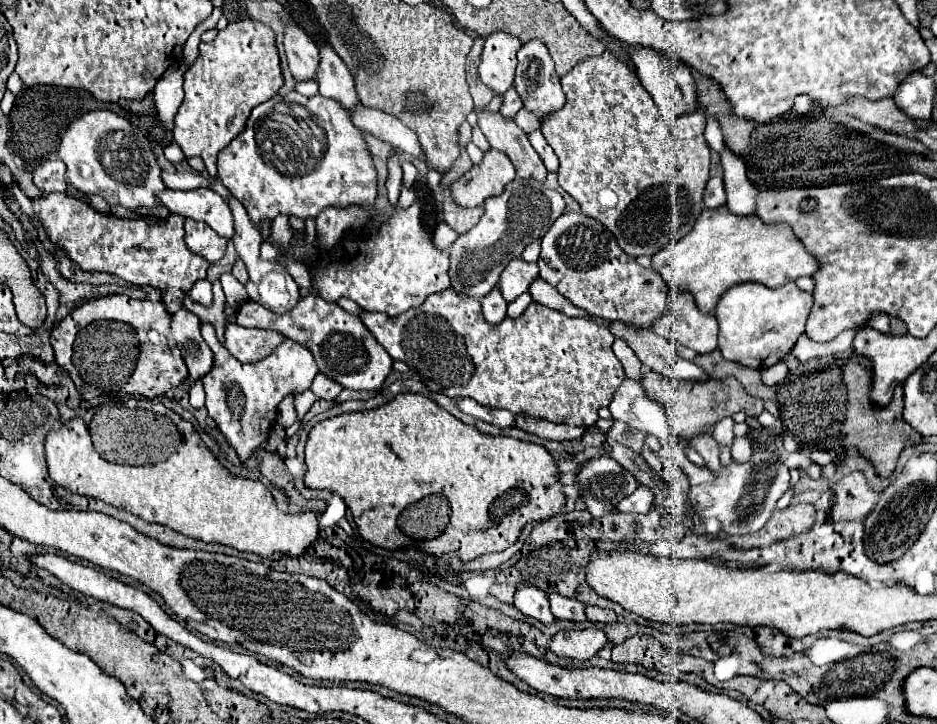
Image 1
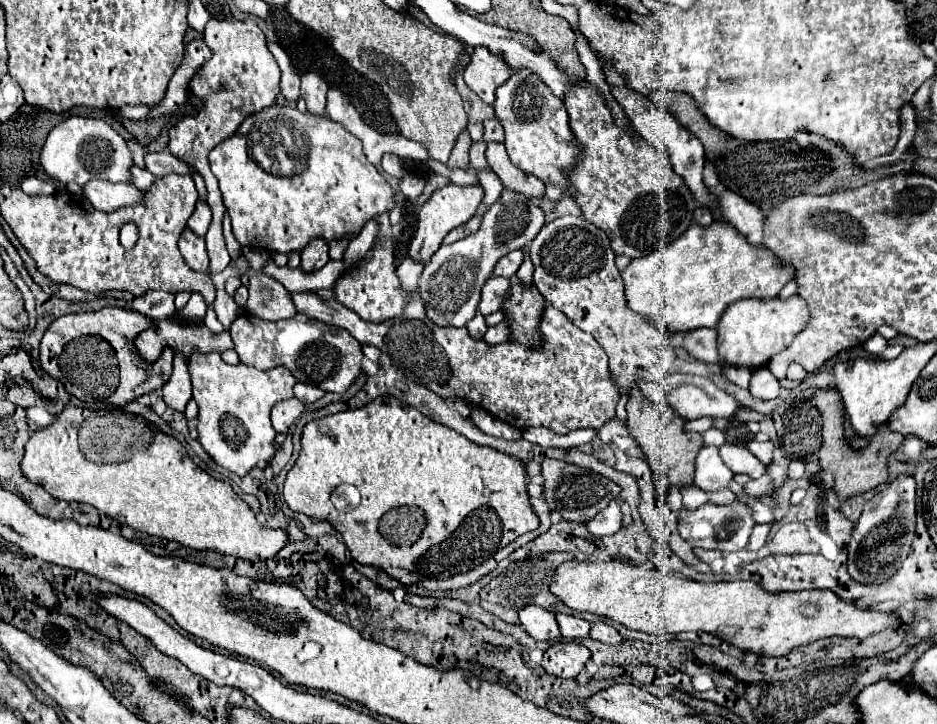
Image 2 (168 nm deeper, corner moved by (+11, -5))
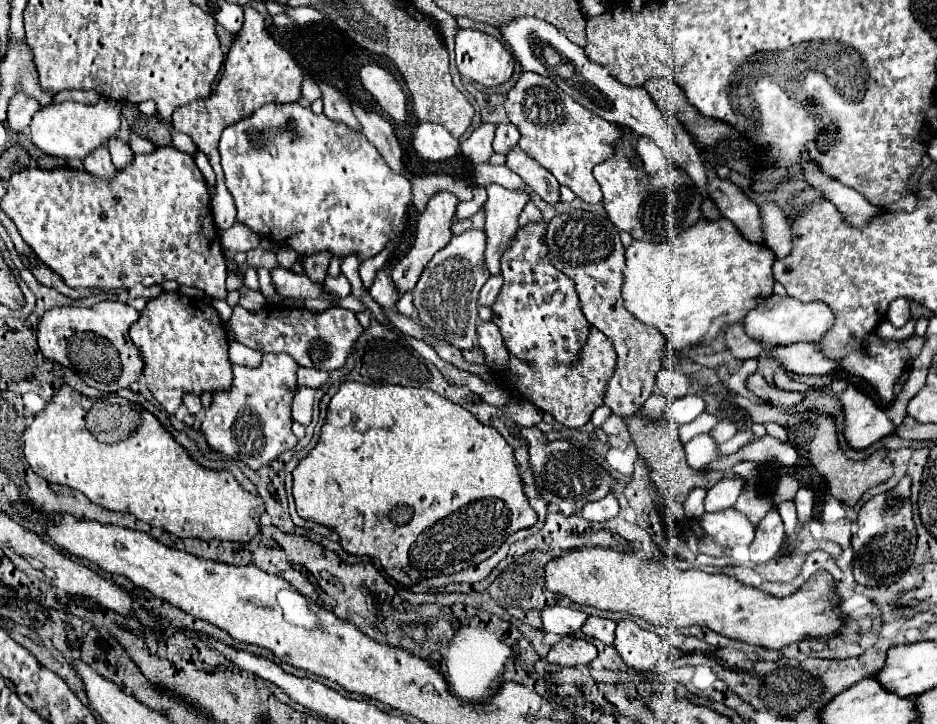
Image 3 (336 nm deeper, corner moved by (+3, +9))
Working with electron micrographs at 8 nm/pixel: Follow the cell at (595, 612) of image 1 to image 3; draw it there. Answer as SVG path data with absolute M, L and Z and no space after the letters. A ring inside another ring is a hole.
M620 620L616 626L616 650L624 664L636 672L658 672L660 664L670 660L670 644L654 632L642 630L632 620Z

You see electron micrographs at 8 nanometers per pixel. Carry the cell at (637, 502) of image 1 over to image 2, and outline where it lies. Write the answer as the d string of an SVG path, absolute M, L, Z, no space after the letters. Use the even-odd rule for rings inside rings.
M612 500L600 514L596 514L592 520L586 522L590 534L594 536L610 536L622 528L622 508L620 502Z

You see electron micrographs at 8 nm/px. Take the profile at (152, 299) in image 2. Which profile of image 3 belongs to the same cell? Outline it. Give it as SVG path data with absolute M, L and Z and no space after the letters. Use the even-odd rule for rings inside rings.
M134 286L128 290L128 300L126 304L130 304L134 310L142 312L142 308L146 306L146 302L152 298L152 296L158 296L162 292L160 286L150 286L150 288L142 288L142 286Z

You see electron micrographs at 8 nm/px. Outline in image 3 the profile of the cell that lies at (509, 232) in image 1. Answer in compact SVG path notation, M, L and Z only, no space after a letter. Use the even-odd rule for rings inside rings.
M480 230L452 236L452 240L428 262L416 288L412 290L422 326L430 328L438 338L446 340L458 350L472 350L478 344L478 292L490 278L486 264L482 264L482 252L486 248L484 238L486 234Z

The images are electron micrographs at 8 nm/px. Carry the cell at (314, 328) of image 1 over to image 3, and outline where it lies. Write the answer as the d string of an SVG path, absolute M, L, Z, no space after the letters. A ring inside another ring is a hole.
M282 304L264 306L260 312L250 312L242 306L234 306L232 316L228 320L228 328L234 334L236 342L252 350L258 350L262 354L286 352L300 366L310 366L318 370L342 368L354 348L354 342L364 330L356 320L356 314L344 308L330 308L322 314L316 314L310 310L286 308Z

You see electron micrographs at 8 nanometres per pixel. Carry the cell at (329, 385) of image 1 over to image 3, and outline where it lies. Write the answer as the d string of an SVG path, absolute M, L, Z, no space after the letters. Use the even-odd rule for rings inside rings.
M298 368L296 372L296 382L298 386L308 386L308 388L320 388L328 380L326 370L316 370L316 368Z

